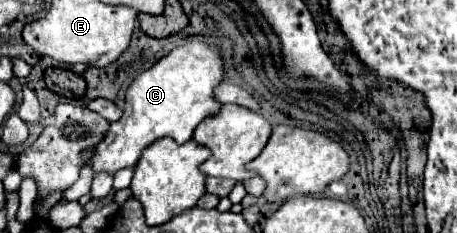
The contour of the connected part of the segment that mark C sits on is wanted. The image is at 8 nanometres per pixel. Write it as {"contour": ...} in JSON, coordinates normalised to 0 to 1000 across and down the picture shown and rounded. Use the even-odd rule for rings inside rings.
{"contour":[[[414,185],[379,210],[282,365],[274,408],[269,502],[243,528],[225,605],[177,657],[182,708],[199,717],[204,751],[252,751],[260,725],[291,725],[313,639],[352,588],[370,579],[392,622],[409,614],[427,545],[453,494],[470,494],[479,476],[484,442],[466,425],[466,373],[484,339],[488,262],[475,210],[453,202],[444,185]]]}

